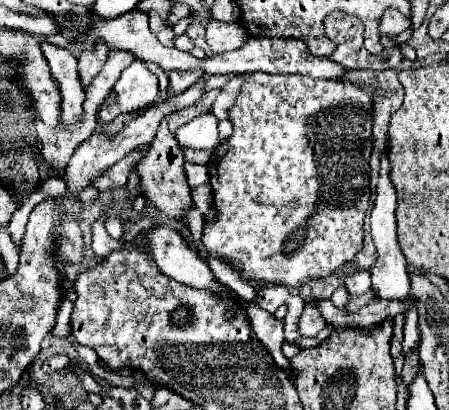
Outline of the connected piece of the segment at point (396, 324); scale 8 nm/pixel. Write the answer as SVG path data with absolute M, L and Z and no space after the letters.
M395 316L393 318L393 336L391 336L391 356L393 358L399 358L401 356L401 332L403 332L401 324L403 322L405 320L401 320L401 316Z

